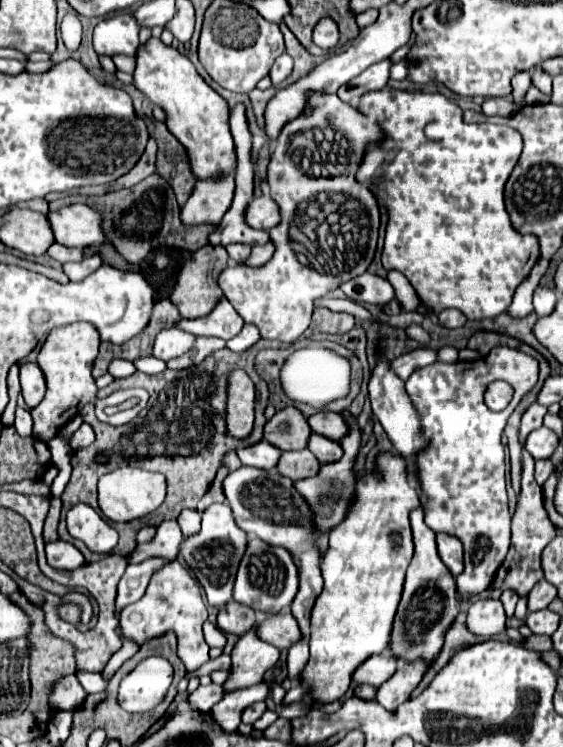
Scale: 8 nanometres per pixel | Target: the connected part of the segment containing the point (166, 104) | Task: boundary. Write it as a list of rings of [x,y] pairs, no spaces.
[[[150,37],[136,49],[136,69],[132,73],[134,87],[142,91],[154,105],[166,111],[170,133],[188,149],[194,175],[208,179],[218,171],[234,173],[234,141],[228,127],[228,103],[198,75],[192,61],[172,45]]]

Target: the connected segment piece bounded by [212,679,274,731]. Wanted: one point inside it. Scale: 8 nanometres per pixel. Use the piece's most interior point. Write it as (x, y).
(228, 711)

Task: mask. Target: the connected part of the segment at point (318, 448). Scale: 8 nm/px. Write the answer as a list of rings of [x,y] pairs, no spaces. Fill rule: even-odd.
[[[318,433],[310,435],[308,449],[320,459],[320,463],[334,463],[334,461],[338,461],[344,455],[344,451],[342,451],[338,441],[332,441],[332,439],[322,437]]]

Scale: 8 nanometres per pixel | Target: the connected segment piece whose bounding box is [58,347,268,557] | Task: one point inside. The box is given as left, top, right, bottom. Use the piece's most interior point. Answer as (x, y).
(183, 438)

